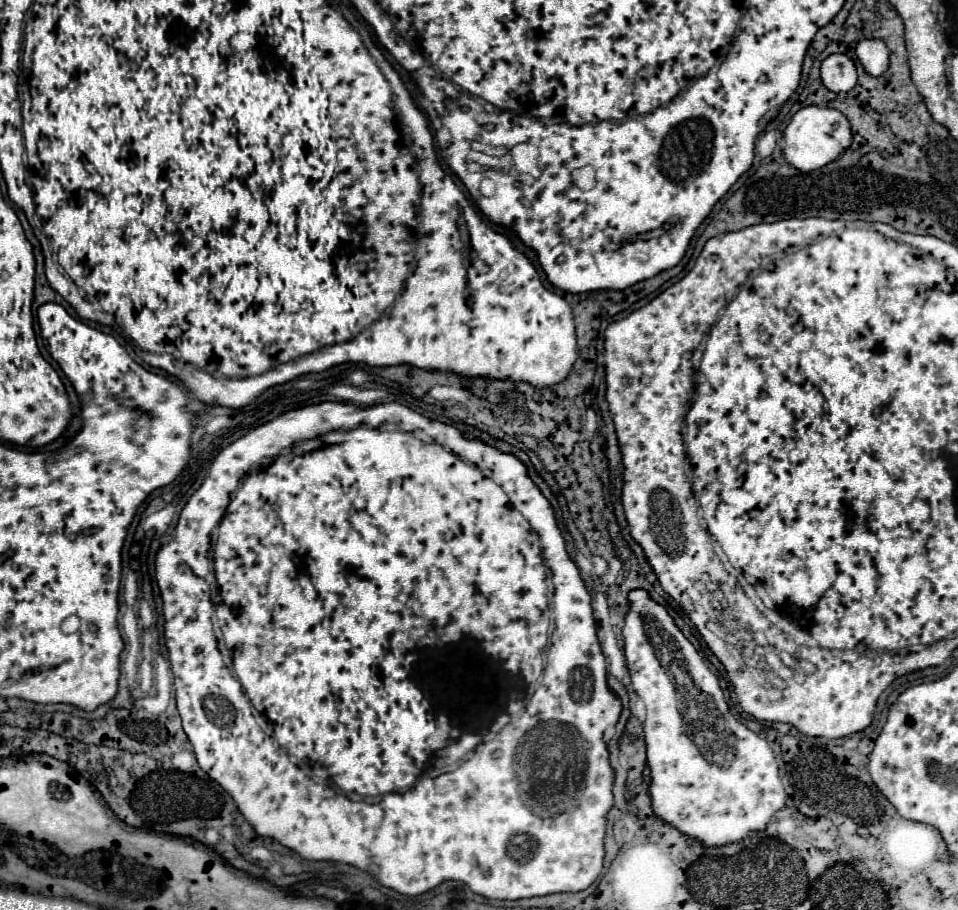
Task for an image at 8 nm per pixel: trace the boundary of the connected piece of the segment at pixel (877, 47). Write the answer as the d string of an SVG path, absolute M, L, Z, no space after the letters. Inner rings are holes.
M863 39L855 45L855 55L865 71L873 77L879 77L889 67L889 49L879 39Z

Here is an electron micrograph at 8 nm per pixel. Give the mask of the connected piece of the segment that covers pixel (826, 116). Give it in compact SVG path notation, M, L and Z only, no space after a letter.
M817 105L803 107L791 117L789 125L783 131L783 141L785 141L783 157L795 169L809 173L809 171L815 171L819 167L825 167L827 163L835 161L839 157L839 153L851 145L851 139L853 139L851 125L843 113L829 109L829 107L817 107Z

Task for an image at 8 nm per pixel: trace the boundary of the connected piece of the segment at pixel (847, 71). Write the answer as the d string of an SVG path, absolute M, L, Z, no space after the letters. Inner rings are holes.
M829 55L819 69L821 83L833 93L847 93L857 83L855 63L847 55Z

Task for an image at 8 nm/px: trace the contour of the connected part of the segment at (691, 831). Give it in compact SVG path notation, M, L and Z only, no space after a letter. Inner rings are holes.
M643 589L631 591L629 601L631 609L623 625L623 655L631 675L631 687L643 699L647 709L643 735L649 767L647 791L653 815L675 827L679 833L697 839L703 847L739 843L751 833L763 831L775 813L785 807L785 791L769 743L729 713L717 677L703 663L697 649L677 629L665 607L655 603Z

